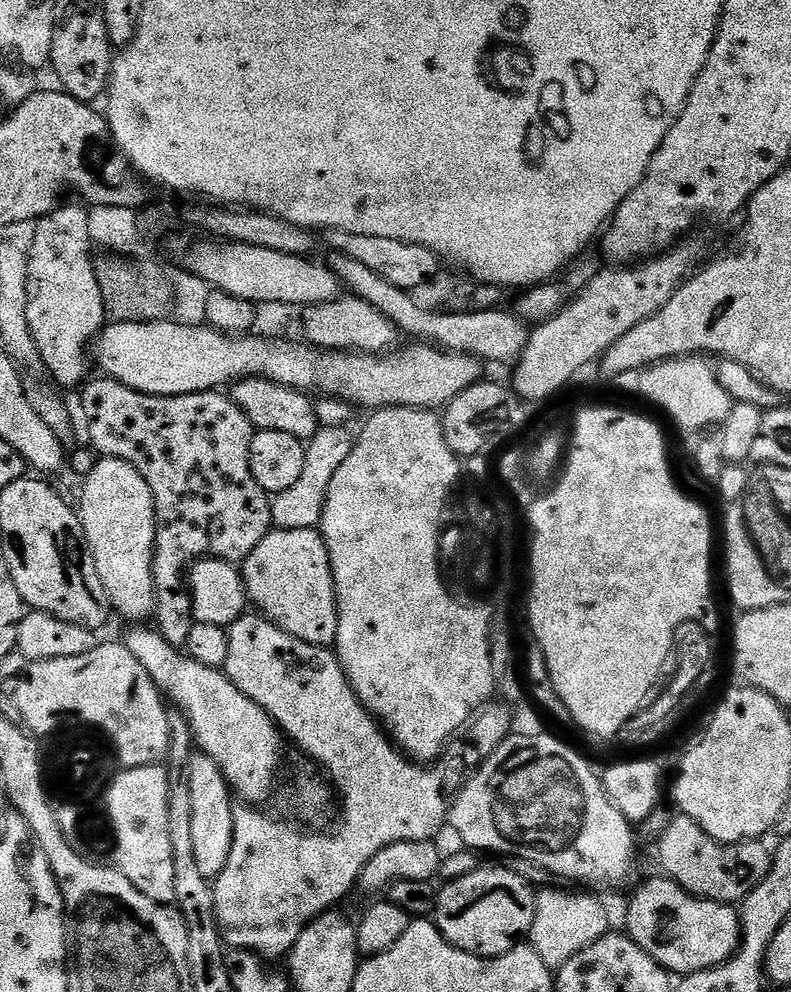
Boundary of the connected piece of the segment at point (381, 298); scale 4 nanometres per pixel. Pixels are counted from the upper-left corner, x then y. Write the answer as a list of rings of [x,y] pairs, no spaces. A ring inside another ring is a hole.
[[[332,252],[326,260],[326,265],[340,280],[341,285],[351,295],[357,296],[362,302],[370,302],[378,314],[382,314],[401,333],[416,336],[417,341],[427,342],[446,352],[460,352],[463,356],[475,356],[481,362],[489,360],[492,364],[508,364],[520,359],[528,345],[530,328],[525,321],[511,311],[493,310],[491,312],[441,312],[431,307],[419,308],[412,301],[413,293],[406,288],[393,286],[386,282],[374,270],[362,266],[362,262],[354,262],[354,258],[346,258],[341,252]]]

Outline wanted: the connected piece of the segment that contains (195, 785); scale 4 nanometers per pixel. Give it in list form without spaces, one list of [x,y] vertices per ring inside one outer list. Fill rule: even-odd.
[[[196,754],[188,766],[188,785],[190,786],[190,802],[194,806],[193,833],[194,859],[198,862],[198,870],[207,880],[215,881],[224,872],[226,862],[230,858],[230,846],[234,838],[234,793],[228,787],[222,770],[209,756]]]

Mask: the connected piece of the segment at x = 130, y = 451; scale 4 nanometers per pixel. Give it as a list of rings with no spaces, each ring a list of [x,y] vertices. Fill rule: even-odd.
[[[89,379],[82,388],[82,393],[84,392],[84,420],[88,423],[87,443],[95,448],[101,457],[109,456],[110,458],[118,458],[122,462],[130,462],[130,466],[134,466],[134,470],[138,470],[138,474],[142,474],[142,478],[146,478],[146,482],[154,494],[156,499],[156,557],[152,559],[152,573],[156,583],[154,620],[160,623],[158,631],[161,636],[166,638],[166,642],[184,646],[188,643],[188,635],[194,623],[192,597],[186,591],[186,573],[189,569],[197,561],[205,558],[226,560],[237,566],[243,565],[244,559],[252,553],[254,546],[258,546],[258,542],[262,542],[262,538],[266,538],[266,534],[273,531],[274,528],[272,502],[269,493],[265,492],[262,486],[258,486],[258,482],[250,470],[250,442],[254,435],[254,429],[250,418],[246,418],[246,414],[233,402],[231,395],[220,390],[195,392],[185,396],[151,396],[150,394],[135,392],[133,388],[117,380],[99,379]]]

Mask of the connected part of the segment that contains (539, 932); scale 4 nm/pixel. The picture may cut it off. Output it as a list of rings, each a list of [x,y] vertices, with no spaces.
[[[540,892],[530,933],[530,947],[542,958],[547,968],[560,969],[583,948],[609,935],[608,912],[592,896],[575,896],[572,892]]]

